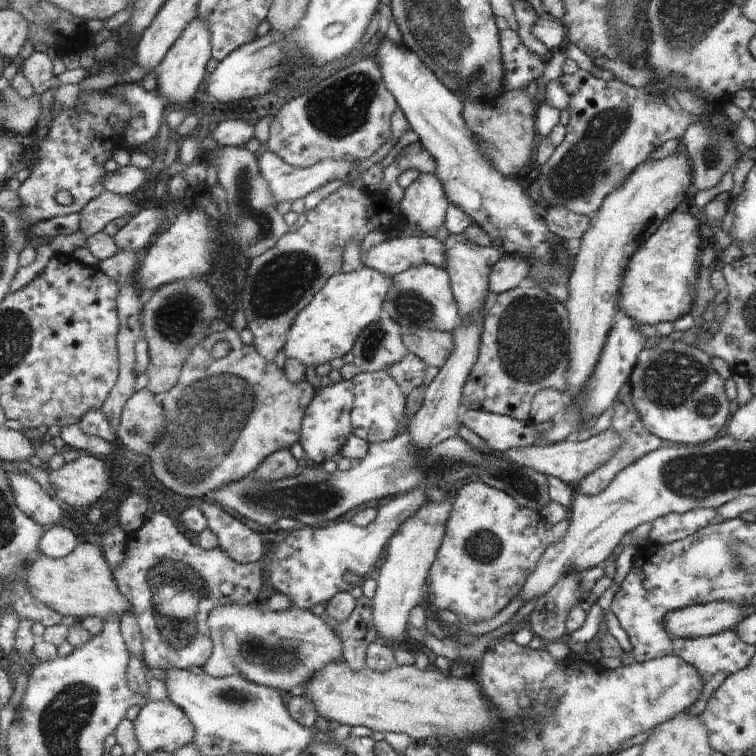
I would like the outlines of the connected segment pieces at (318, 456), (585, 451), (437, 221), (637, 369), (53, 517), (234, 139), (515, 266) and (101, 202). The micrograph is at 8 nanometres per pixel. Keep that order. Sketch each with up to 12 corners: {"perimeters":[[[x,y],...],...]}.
{"perimeters":[[[350,381],[315,390],[299,444],[316,464],[352,433]],[[608,429],[584,442],[539,443],[502,455],[566,483],[608,460],[622,438]],[[435,174],[402,190],[406,224],[428,234],[444,227],[450,200]],[[660,338],[629,381],[646,430],[714,441],[734,406],[711,357]],[[22,472],[7,473],[18,509],[48,528],[62,504]],[[244,120],[220,122],[205,146],[244,147],[255,137]],[[503,256],[492,266],[489,291],[503,294],[530,274],[524,258]],[[104,191],[80,212],[83,234],[94,235],[140,207],[132,196]]]}

